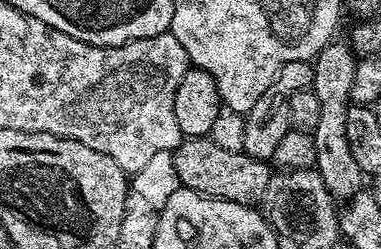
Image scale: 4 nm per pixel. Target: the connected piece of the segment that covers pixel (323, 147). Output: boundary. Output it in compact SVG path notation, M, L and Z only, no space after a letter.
M334 41L328 43L312 60L313 86L315 97L319 97L319 125L311 132L315 141L315 170L323 177L330 195L337 201L348 201L362 190L363 172L351 153L347 141L347 113L351 100L351 81L355 81L355 69L358 56L348 42Z

